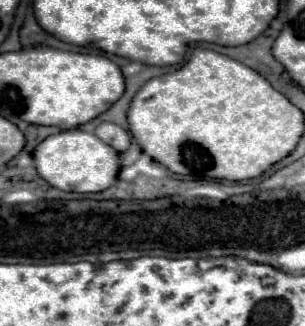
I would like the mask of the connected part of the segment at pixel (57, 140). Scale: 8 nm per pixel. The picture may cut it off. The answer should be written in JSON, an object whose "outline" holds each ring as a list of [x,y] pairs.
{"outline":[[[66,130],[44,138],[36,146],[32,158],[38,174],[50,186],[66,192],[102,192],[114,184],[120,170],[118,152],[92,132],[84,130]]]}

